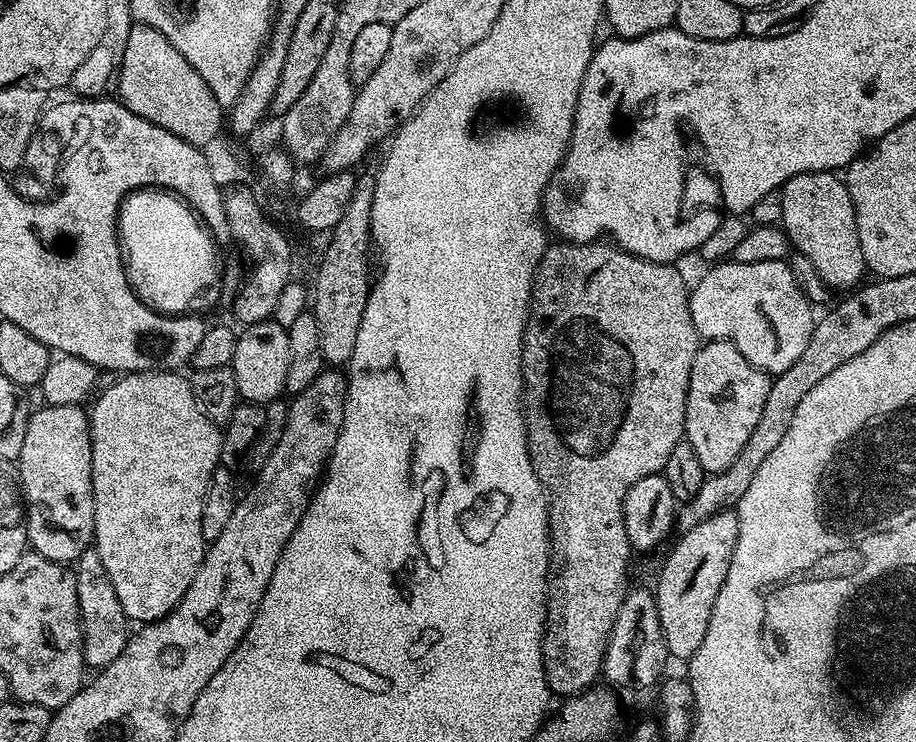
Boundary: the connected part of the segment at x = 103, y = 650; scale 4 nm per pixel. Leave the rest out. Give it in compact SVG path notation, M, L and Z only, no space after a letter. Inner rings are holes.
M95 547L88 548L74 562L76 589L78 590L78 610L80 611L80 634L84 637L84 662L89 669L99 670L110 666L118 654L128 644L130 621L114 594L114 582L102 566L102 558ZM129 627L129 628L128 628Z

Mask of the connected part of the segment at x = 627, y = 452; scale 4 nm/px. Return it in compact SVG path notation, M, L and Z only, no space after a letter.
M552 242L544 250L544 256L536 268L536 276L532 279L532 302L528 305L528 320L524 323L524 345L522 346L522 374L524 375L524 394L522 403L524 405L524 425L528 427L528 453L530 462L534 466L534 474L538 474L540 485L544 487L548 497L548 539L550 541L550 559L548 562L548 617L544 623L544 641L542 642L542 654L544 655L544 673L548 679L548 687L553 693L556 692L560 698L579 696L581 692L591 689L597 683L604 666L604 652L608 649L608 639L614 630L614 618L618 618L618 610L622 610L622 602L630 591L628 584L628 563L634 557L632 544L626 538L626 522L624 521L624 499L626 490L638 482L638 478L646 478L663 473L666 466L666 458L670 458L674 446L684 440L684 419L686 418L686 402L688 401L688 383L690 382L690 370L694 366L696 352L700 349L702 337L696 333L694 322L690 318L690 295L689 281L684 281L682 273L676 269L675 263L659 264L653 260L643 260L634 254L617 248L612 242L593 242L590 244L574 244L571 242Z

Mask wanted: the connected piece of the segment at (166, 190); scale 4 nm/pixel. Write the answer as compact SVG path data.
M148 180L148 184L132 184L132 188L124 188L120 192L120 200L116 200L116 212L112 212L112 240L116 240L116 260L120 260L120 276L124 276L124 284L136 284L136 298L144 304L156 304L164 310L180 310L192 302L200 290L206 286L222 286L224 280L224 255L230 250L229 240L220 240L220 232L208 224L208 216L192 204L192 196L184 196L184 188L176 188L176 184L160 184L160 180Z

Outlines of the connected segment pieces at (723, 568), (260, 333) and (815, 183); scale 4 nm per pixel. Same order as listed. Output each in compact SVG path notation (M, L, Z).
M735 511L719 512L706 518L706 522L698 522L698 526L687 529L683 533L684 537L673 546L660 577L657 578L656 584L654 583L658 622L662 626L669 657L676 659L677 656L681 662L687 662L702 646L702 638L706 638L706 626L710 626L710 614L714 614L714 602L718 598L718 590L722 590L726 574L730 570L734 546L738 542L739 525L740 518Z
M269 318L247 325L243 331L237 335L234 358L230 365L238 382L241 401L264 406L271 400L281 399L286 389L286 370L290 370L290 338L287 327Z
M803 172L790 178L779 189L780 219L791 247L813 263L829 288L852 290L865 279L866 269L862 246L858 242L854 202L848 193L847 183L838 177L831 172Z

